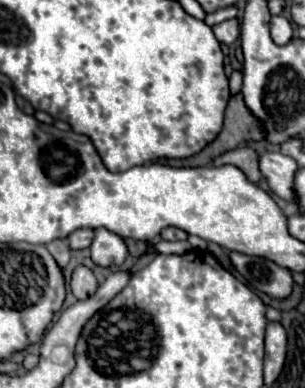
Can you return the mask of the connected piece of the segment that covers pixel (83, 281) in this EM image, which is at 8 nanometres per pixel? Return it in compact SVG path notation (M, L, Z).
M85 266L75 268L69 286L71 286L71 292L73 292L73 296L77 300L85 300L85 298L93 296L93 292L97 292L97 288L99 288L93 272L89 268L85 268Z

